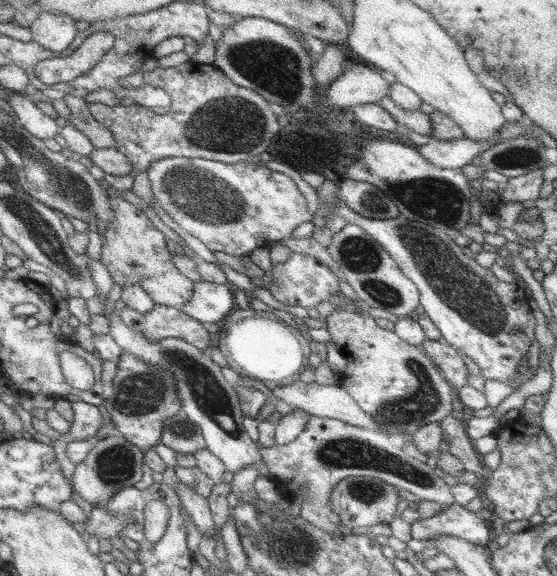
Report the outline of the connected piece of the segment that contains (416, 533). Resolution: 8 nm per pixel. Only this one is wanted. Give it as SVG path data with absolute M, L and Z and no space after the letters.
M455 503L433 517L420 518L410 526L413 539L427 540L434 535L443 534L485 546L489 538L493 538L490 522Z

